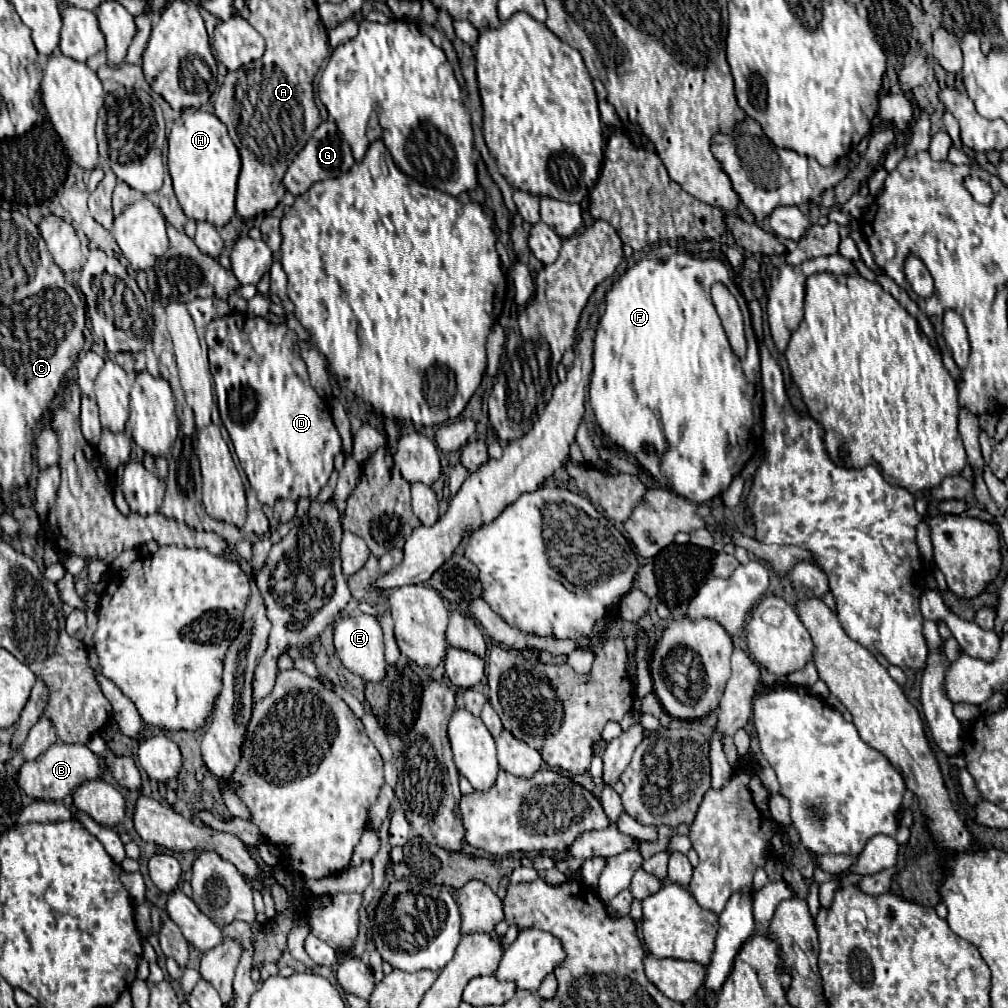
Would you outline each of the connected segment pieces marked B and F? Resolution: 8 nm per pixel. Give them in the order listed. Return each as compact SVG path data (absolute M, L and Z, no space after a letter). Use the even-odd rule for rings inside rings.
M57 741L43 755L39 755L35 761L25 761L21 765L19 785L33 799L61 801L65 795L69 795L83 781L91 781L99 775L101 775L99 757L93 755L85 745L69 745L69 743L59 743Z
M663 245L653 247L645 259L627 269L619 281L613 283L605 297L605 311L595 335L589 403L603 435L635 455L639 465L647 469L659 485L693 503L705 503L729 487L731 479L739 475L747 459L757 451L759 419L755 419L753 407L755 375L759 379L759 349L749 307L733 277L729 277L725 263L717 259L701 261ZM717 281L731 291L743 311L747 337L747 355L743 361L731 351L709 295L711 285Z

